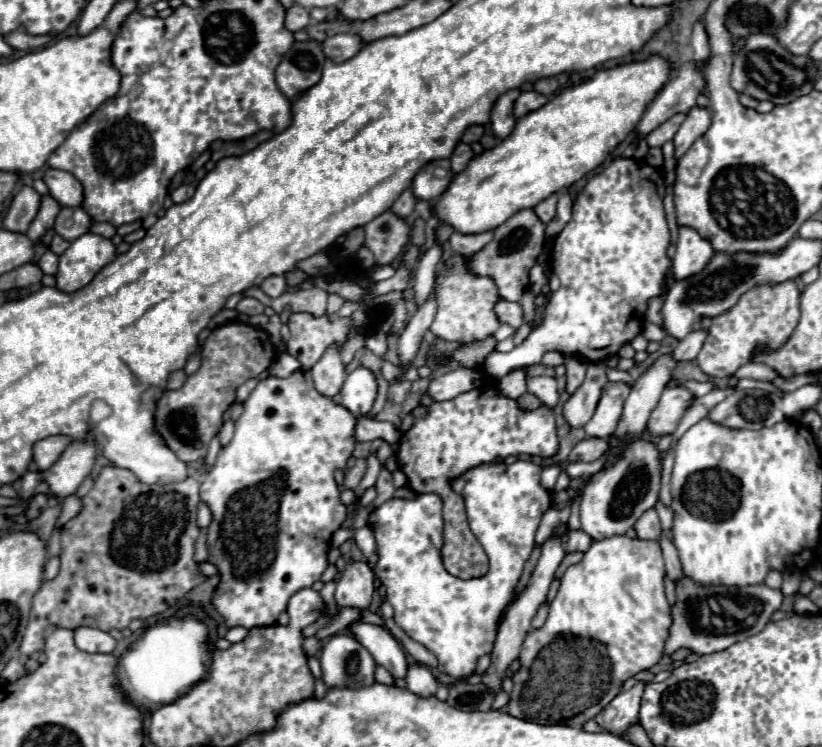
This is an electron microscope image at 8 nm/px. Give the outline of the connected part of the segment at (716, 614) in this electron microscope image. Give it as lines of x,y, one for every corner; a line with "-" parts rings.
688,576
676,582
676,604
672,606
672,626
668,628
668,640
664,654
674,654
680,648
690,650
696,656
722,652
728,646
742,642
770,622
770,616
780,608
782,592
772,590
766,584
758,586
700,586

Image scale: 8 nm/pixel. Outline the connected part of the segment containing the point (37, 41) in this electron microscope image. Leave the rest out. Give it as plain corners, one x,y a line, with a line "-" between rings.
20,28
20,30
16,30
16,32
10,32
10,34
6,36
6,40
8,40
8,44
10,44
12,48
16,48
16,50
38,50
38,48
48,46
48,44
54,40
54,37
50,35
32,36
32,34
26,34
26,32

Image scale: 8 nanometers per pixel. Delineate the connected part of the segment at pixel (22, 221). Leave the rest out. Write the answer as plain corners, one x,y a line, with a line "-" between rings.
24,186
12,200
6,218
4,218
4,228
10,232
20,232
24,234
28,230
28,226
32,224
32,220
36,218
38,210
40,210
40,200
42,196
30,188

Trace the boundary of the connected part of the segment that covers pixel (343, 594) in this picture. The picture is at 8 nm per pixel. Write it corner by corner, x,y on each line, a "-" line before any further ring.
368,562
348,564
334,594
338,608
368,608
374,596
374,580
376,576

